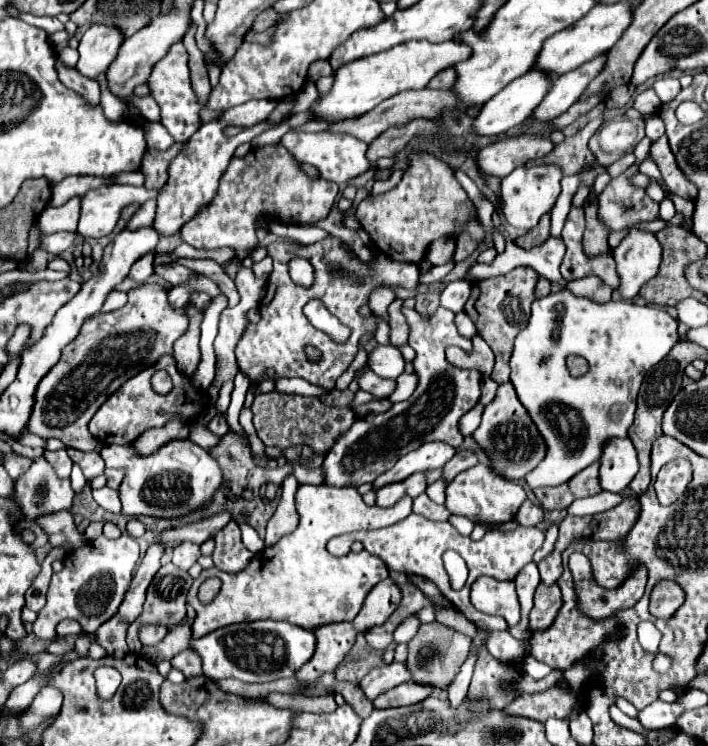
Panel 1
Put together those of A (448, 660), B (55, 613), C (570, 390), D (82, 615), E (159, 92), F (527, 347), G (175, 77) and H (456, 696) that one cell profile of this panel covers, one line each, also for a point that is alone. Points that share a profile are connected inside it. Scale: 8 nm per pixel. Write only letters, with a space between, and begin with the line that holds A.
A
B D
C F
E G
H

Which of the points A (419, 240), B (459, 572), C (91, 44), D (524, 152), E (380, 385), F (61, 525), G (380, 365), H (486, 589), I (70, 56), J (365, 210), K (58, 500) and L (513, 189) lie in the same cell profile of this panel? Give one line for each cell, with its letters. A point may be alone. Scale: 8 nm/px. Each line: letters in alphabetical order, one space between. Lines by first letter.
A J
B
C
D
E
F
G
H
I
K
L

